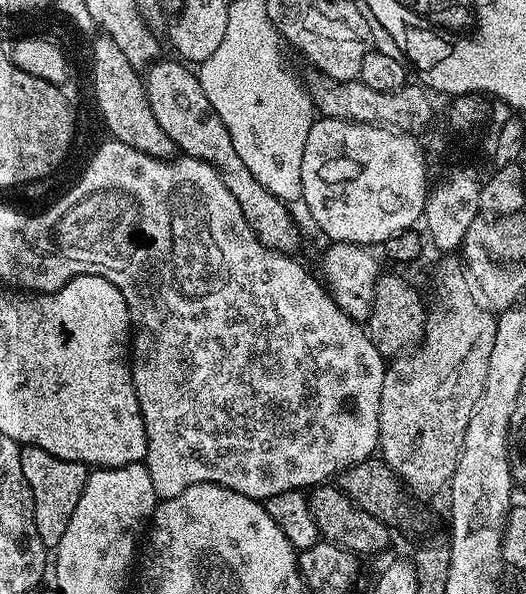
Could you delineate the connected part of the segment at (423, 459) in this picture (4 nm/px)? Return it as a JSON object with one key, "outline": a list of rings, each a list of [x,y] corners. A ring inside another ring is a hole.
{"outline":[[[445,258],[441,264],[441,273],[437,280],[441,283],[441,304],[432,305],[425,321],[425,335],[416,348],[388,361],[385,373],[383,374],[383,394],[379,398],[379,456],[389,465],[389,469],[401,479],[402,485],[414,497],[433,496],[441,487],[443,489],[450,483],[450,480],[456,470],[457,463],[463,450],[464,435],[467,433],[467,426],[471,419],[471,412],[478,402],[480,395],[484,393],[484,386],[487,382],[488,358],[491,356],[492,343],[495,342],[497,316],[494,315],[488,307],[479,303],[466,273],[463,271],[463,264],[460,259]]]}

